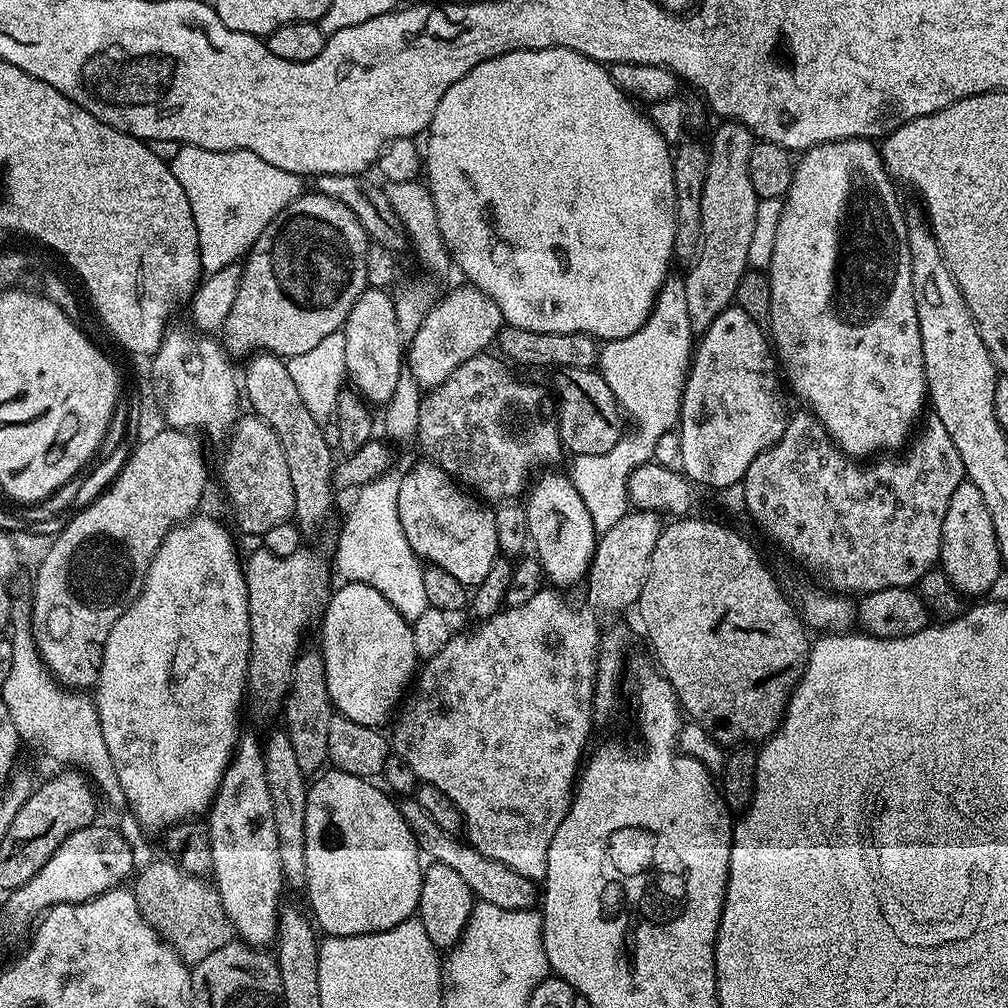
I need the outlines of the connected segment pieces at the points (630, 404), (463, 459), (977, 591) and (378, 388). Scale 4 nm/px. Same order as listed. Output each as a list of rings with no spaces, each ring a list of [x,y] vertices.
[[[669,278],[664,281],[652,307],[652,313],[646,322],[634,334],[626,334],[626,338],[609,340],[600,348],[598,371],[600,377],[614,390],[614,398],[620,404],[620,411],[630,421],[630,427],[623,438],[614,446],[614,450],[606,450],[606,454],[586,454],[577,456],[571,462],[570,479],[574,490],[582,494],[582,502],[586,502],[586,510],[594,522],[597,533],[604,533],[618,522],[630,510],[628,503],[628,475],[639,464],[649,463],[660,444],[660,439],[668,431],[675,429],[680,422],[680,403],[684,397],[684,384],[688,380],[688,370],[692,363],[694,351],[694,333],[690,326],[690,310],[686,308],[686,286],[683,279]]]
[[[481,354],[462,362],[462,366],[458,366],[458,370],[454,370],[450,378],[446,378],[446,382],[431,389],[421,399],[416,435],[418,443],[424,447],[423,455],[432,463],[439,464],[440,469],[447,472],[453,480],[485,501],[504,502],[509,498],[519,497],[516,495],[520,491],[521,495],[529,487],[530,477],[537,470],[559,465],[556,463],[560,460],[562,445],[560,432],[553,419],[553,401],[549,397],[548,401],[546,397],[540,396],[538,385],[519,380],[503,359],[488,355]]]
[[[963,483],[954,490],[950,507],[946,509],[946,522],[942,522],[942,546],[940,547],[939,567],[950,578],[952,585],[961,597],[984,598],[988,591],[1000,580],[1000,547],[994,534],[994,522],[986,501],[978,486]]]
[[[365,288],[358,302],[354,302],[342,329],[346,338],[347,379],[369,405],[386,405],[394,394],[399,372],[406,366],[406,346],[399,334],[398,318],[395,317],[396,302],[388,295],[382,288]]]

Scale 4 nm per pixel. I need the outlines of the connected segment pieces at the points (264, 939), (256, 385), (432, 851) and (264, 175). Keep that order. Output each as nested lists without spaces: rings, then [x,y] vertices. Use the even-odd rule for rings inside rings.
[[[248,734],[241,735],[233,753],[232,761],[224,772],[220,789],[212,797],[212,807],[206,813],[206,827],[210,849],[213,851],[211,875],[218,894],[222,898],[222,910],[230,918],[233,933],[243,943],[263,949],[276,939],[276,927],[280,917],[282,901],[280,895],[286,892],[282,862],[278,859],[278,833],[274,830],[274,806],[270,806],[270,790],[266,786],[264,753],[261,741]]]
[[[259,351],[255,354],[249,355],[247,357],[246,363],[248,365],[245,366],[244,372],[242,368],[242,392],[246,397],[246,404],[248,404],[253,413],[259,416],[261,419],[268,421],[270,427],[273,428],[274,434],[278,436],[278,440],[282,444],[282,451],[286,456],[287,469],[290,470],[290,479],[291,485],[294,486],[294,506],[296,507],[296,513],[294,515],[295,523],[298,525],[301,533],[308,534],[308,532],[312,532],[316,527],[319,526],[320,523],[323,522],[324,519],[328,516],[328,511],[332,508],[332,492],[334,493],[334,485],[332,483],[332,474],[334,471],[334,459],[332,460],[332,448],[333,445],[330,443],[328,445],[328,440],[324,437],[324,432],[322,429],[321,421],[316,420],[314,418],[314,414],[310,414],[310,410],[306,410],[306,402],[302,402],[302,398],[298,394],[298,386],[294,386],[294,381],[290,379],[290,370],[288,369],[287,363],[281,357],[275,356],[273,352],[262,352]]]
[[[408,796],[397,799],[396,805],[403,817],[406,818],[406,824],[410,826],[411,833],[414,834],[415,844],[419,846],[421,853],[427,859],[450,866],[452,870],[457,871],[465,879],[466,884],[470,886],[473,895],[479,901],[495,904],[504,909],[528,909],[537,903],[538,888],[535,881],[518,874],[514,870],[510,870],[504,863],[486,858],[485,855],[465,841],[456,840],[458,838],[455,835],[443,831],[426,814],[426,810],[419,806],[413,797]]]
[[[181,145],[176,151],[170,158],[169,168],[189,199],[195,229],[198,230],[200,267],[205,273],[217,272],[241,261],[251,251],[253,242],[261,236],[266,226],[290,202],[296,200],[304,188],[299,177],[284,174],[280,168],[272,166],[250,150],[212,151]]]

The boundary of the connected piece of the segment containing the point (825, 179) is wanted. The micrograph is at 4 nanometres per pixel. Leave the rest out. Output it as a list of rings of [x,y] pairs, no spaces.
[[[835,140],[832,144],[819,144],[807,149],[804,156],[795,161],[792,185],[788,195],[783,197],[784,209],[778,222],[777,238],[774,240],[773,257],[766,267],[769,280],[769,310],[767,319],[772,322],[770,340],[778,357],[779,367],[786,377],[786,384],[800,400],[805,400],[813,416],[817,416],[830,438],[840,449],[853,458],[875,457],[883,448],[903,449],[909,443],[916,419],[926,408],[928,400],[928,379],[922,354],[922,334],[918,330],[918,314],[914,302],[912,263],[908,245],[909,221],[904,220],[900,200],[896,197],[897,185],[888,175],[881,149],[870,140]]]

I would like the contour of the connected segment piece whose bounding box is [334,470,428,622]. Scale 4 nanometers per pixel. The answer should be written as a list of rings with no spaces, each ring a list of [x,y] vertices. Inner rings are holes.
[[[389,470],[384,475],[379,476],[377,480],[371,480],[368,484],[360,485],[355,493],[356,501],[352,504],[352,509],[348,512],[348,517],[344,520],[344,525],[340,528],[340,537],[336,540],[336,564],[334,560],[334,568],[344,575],[345,581],[354,584],[365,584],[366,586],[374,586],[374,590],[378,590],[382,594],[382,598],[386,598],[386,602],[390,602],[390,606],[394,606],[394,610],[398,610],[398,614],[402,614],[402,618],[406,618],[413,622],[421,617],[428,609],[426,602],[426,589],[422,583],[422,574],[424,573],[425,565],[422,563],[419,556],[414,554],[414,550],[410,550],[410,542],[406,542],[406,534],[402,534],[402,518],[398,518],[398,486],[400,485],[400,476],[395,471]]]

